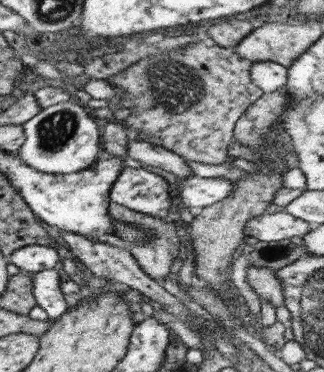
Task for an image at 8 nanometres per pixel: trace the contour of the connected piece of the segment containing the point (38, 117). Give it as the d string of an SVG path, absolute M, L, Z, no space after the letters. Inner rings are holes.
M73 99L41 109L21 125L26 141L16 154L28 167L42 173L64 175L88 169L97 162L101 151L98 146L100 131L94 121L95 117L89 109Z

